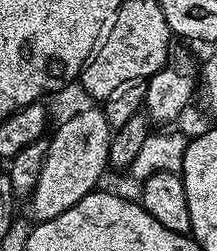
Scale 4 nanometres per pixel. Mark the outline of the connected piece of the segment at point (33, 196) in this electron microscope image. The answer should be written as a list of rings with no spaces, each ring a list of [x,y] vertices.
[[[104,108],[81,109],[73,113],[57,130],[52,130],[49,137],[47,159],[43,159],[43,171],[39,171],[39,179],[33,192],[28,194],[29,213],[34,222],[55,219],[55,215],[63,215],[63,211],[75,207],[79,199],[94,192],[109,165],[109,138],[111,130],[105,118]]]

